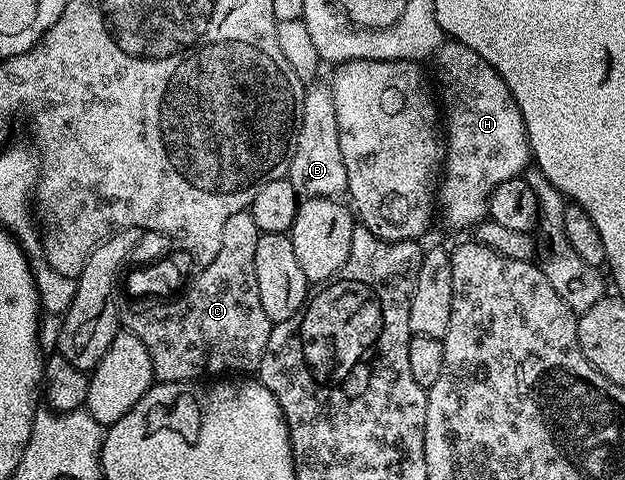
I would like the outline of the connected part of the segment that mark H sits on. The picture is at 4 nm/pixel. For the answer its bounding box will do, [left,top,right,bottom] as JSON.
[432,40,532,231]

